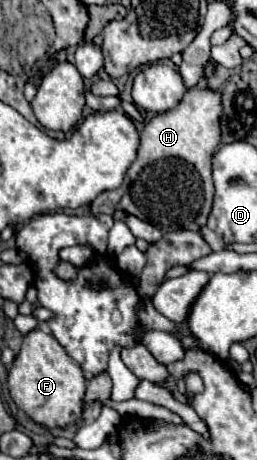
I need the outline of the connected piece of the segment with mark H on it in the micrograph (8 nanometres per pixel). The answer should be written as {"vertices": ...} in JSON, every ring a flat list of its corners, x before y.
{"vertices":[[200,83,184,95,176,109,150,119,140,133,138,157,130,165,124,183,118,189,100,193,90,203,90,213,112,215,116,209,124,209,164,233,172,231,172,223,174,227,200,231,214,199,212,155,220,143,220,113,220,95]]}

